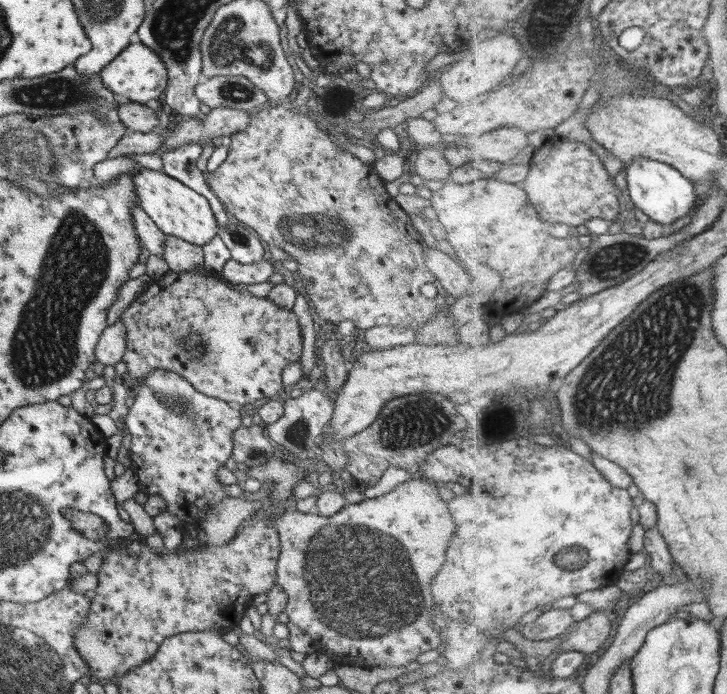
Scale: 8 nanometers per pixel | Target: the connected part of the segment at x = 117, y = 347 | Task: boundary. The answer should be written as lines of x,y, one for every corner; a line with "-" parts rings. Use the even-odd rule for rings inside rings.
114,322
111,326
106,326
94,350
95,361
99,361
102,365
115,365
121,360
126,347
126,335
123,324

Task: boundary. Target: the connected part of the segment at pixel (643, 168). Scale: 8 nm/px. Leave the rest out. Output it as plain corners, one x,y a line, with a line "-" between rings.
636,158
625,169
628,192
634,207
659,224
671,226
679,218
691,215
693,206
696,206
698,197
693,190
693,181
689,180
674,165
665,164
652,158

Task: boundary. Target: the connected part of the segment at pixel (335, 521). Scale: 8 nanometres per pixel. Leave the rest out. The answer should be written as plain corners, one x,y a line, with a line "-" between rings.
410,476
404,482
395,485
395,487
375,498
368,498
360,502
344,505
341,510
338,510
331,516
319,516
315,510
310,510
307,514
301,511
285,508
279,516
273,513
269,515
269,523
273,529
277,531
280,544
280,554
276,561
276,580
275,584
279,585
280,590
285,592
286,605
283,611
283,617
289,620
299,630
303,630
307,636
311,638
311,645
317,652
323,652
326,649
332,650
330,653
329,665
346,664
355,665
365,668
379,668
379,664
384,663
385,667
410,667
415,661
415,657
425,650
450,650
450,645
442,638
441,632
435,632
427,629
427,622
435,618
435,609
433,598
431,598
431,588
429,588
429,580
437,574
439,566
443,564
445,558
445,548
453,536
455,524
447,512
447,504
437,496
438,485
431,480
423,477
416,478

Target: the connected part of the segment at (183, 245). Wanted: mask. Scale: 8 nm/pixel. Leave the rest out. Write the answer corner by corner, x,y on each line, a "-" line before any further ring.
164,234
164,253
162,259
173,272
185,272
202,268
203,251
200,246
189,244
180,238

